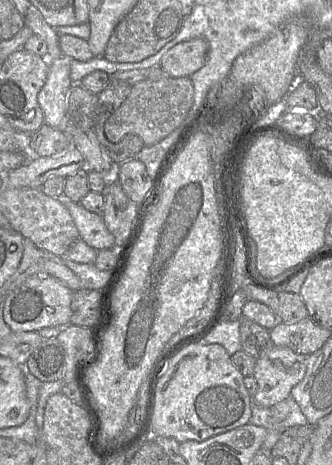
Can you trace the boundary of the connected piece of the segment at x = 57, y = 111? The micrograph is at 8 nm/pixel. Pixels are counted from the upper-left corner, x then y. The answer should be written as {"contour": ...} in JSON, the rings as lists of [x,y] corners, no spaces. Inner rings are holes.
{"contour":[[[63,55],[59,59],[50,61],[47,80],[37,97],[46,125],[62,128],[67,110],[67,98],[72,85],[70,60]]]}

